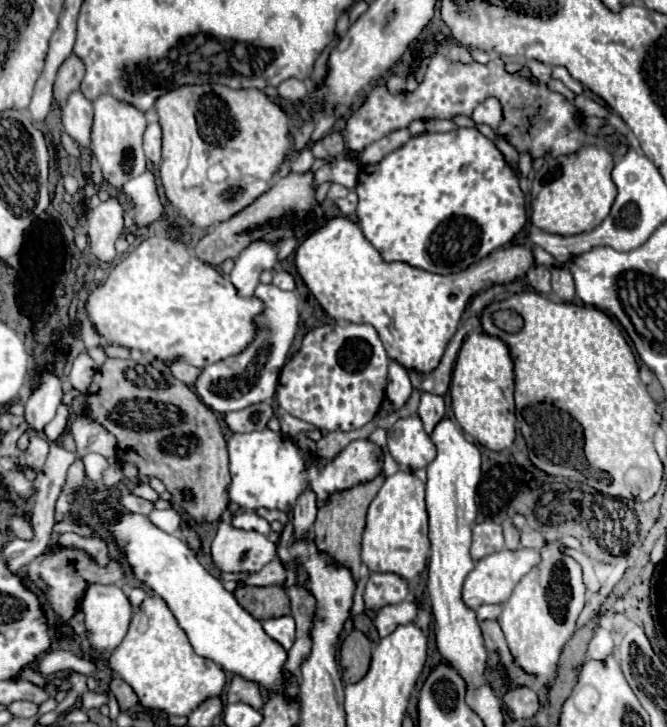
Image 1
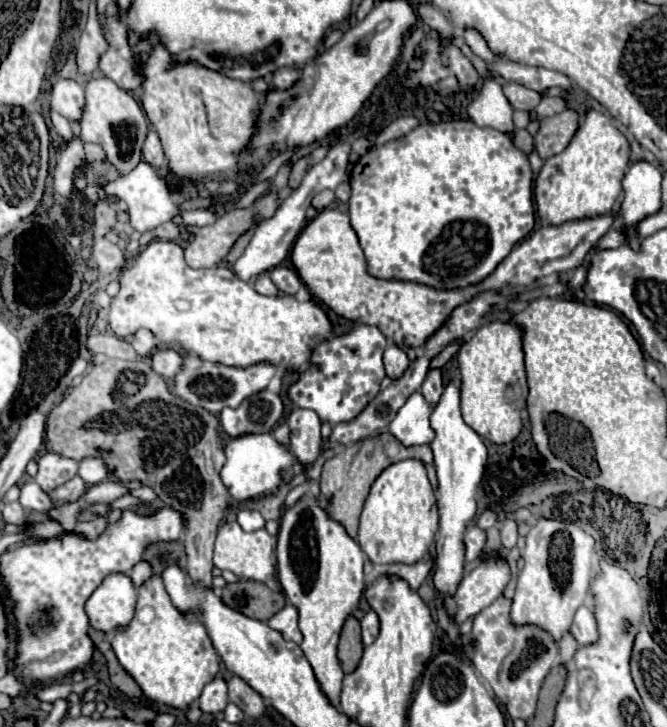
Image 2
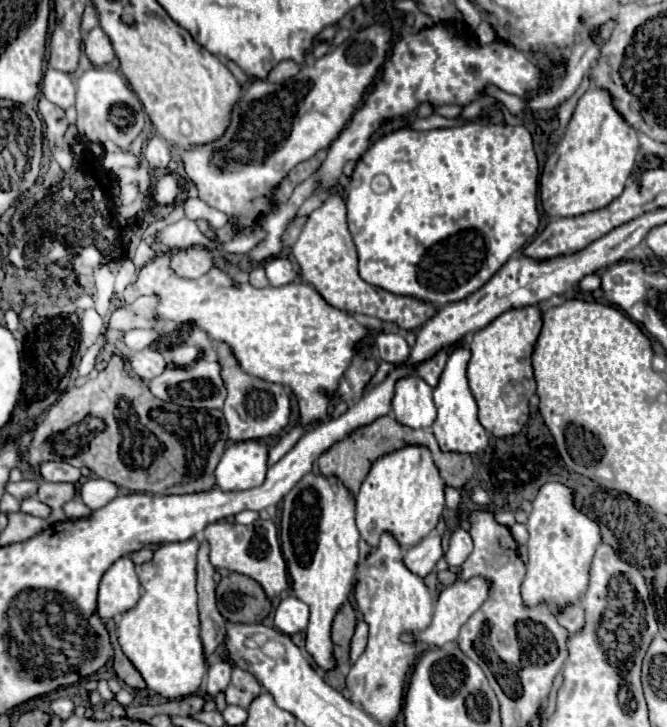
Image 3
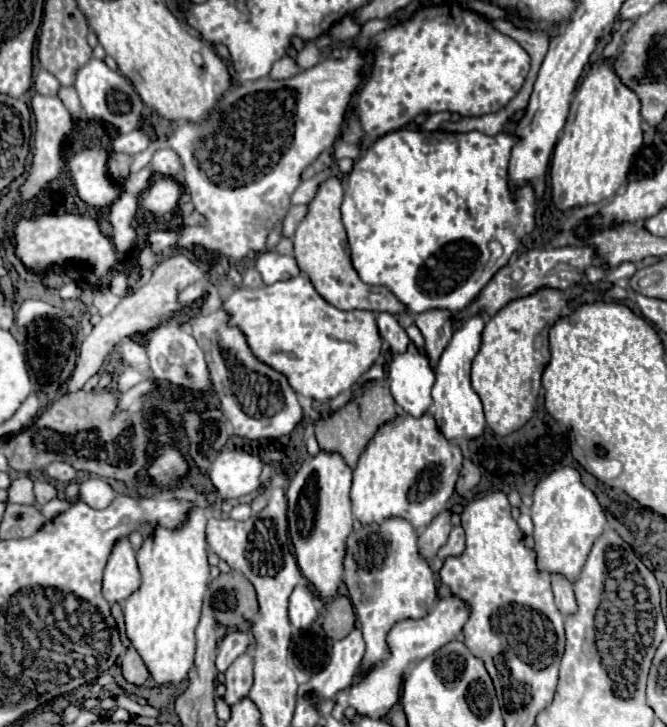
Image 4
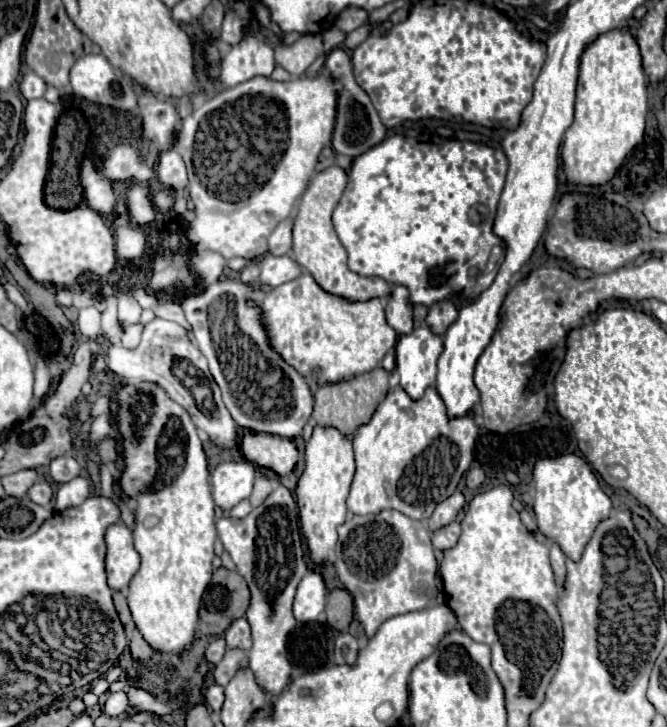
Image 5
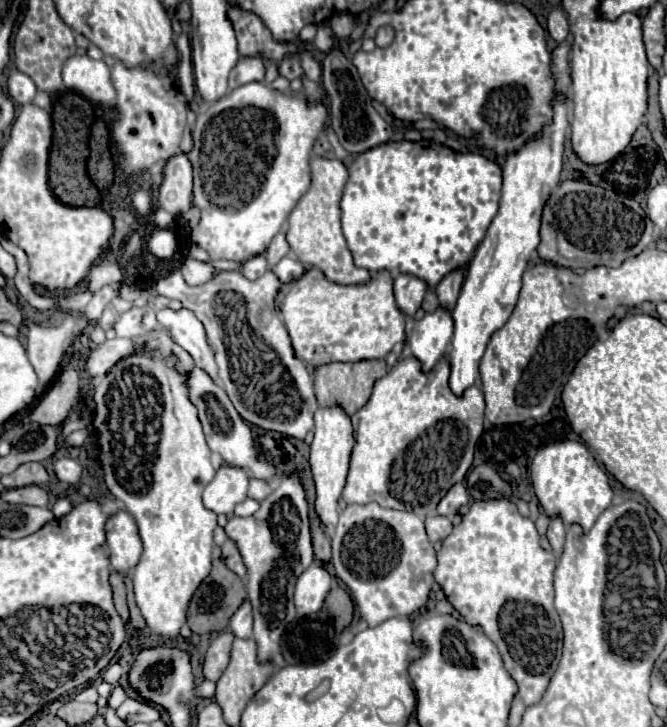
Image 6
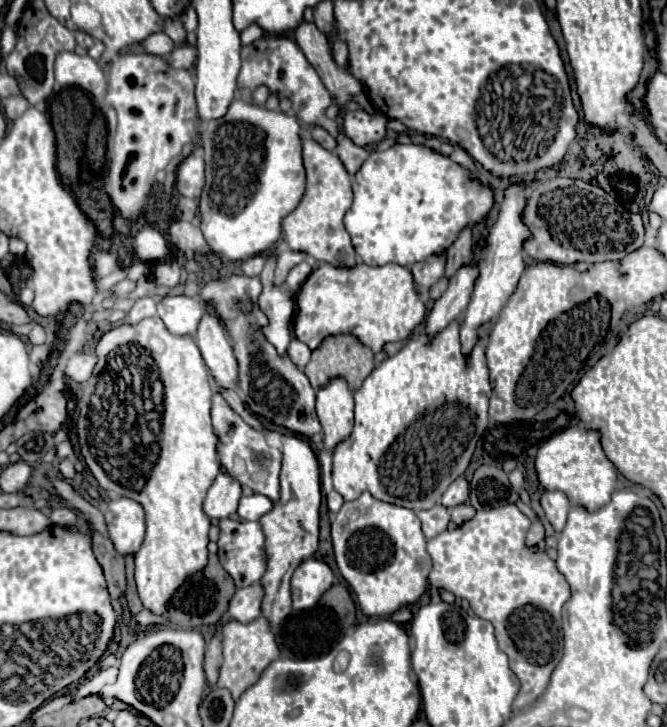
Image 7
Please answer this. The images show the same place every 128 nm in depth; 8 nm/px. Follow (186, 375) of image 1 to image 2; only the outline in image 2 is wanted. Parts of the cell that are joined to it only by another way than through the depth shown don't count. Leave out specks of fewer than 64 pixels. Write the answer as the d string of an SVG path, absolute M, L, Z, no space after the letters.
M156 348L152 352L152 370L164 378L172 378L182 368L182 356L178 356L174 350Z

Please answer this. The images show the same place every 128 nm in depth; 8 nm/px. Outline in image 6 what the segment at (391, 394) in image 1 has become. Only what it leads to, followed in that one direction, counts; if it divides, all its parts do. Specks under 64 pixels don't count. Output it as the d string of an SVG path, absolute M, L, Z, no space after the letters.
M400 272L400 276L394 276L396 302L408 318L412 318L414 312L420 308L426 292L428 284L424 284L424 280L420 280L418 276L408 276L404 272Z

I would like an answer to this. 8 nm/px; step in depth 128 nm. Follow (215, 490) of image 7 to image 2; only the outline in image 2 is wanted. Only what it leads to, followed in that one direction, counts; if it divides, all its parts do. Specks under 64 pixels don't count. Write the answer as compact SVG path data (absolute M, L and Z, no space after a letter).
M246 434L232 438L230 444L226 444L226 464L220 472L220 478L224 486L228 488L230 496L236 500L246 500L252 496L264 496L264 494L274 494L282 482L280 472L288 470L292 462L292 454L280 446L272 434Z

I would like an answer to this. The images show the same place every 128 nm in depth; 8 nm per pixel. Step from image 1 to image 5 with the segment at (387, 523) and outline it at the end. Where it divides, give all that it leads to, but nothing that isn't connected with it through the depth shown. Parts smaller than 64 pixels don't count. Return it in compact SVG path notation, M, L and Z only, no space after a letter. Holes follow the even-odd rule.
M400 386L390 388L370 422L354 432L356 474L346 500L348 510L352 514L376 514L392 508L414 520L430 518L436 504L456 490L464 472L470 468L476 436L474 414L468 412L468 416L450 418L434 386L420 400L412 400ZM428 448L430 470L426 460ZM406 494L412 494L412 502L404 500Z

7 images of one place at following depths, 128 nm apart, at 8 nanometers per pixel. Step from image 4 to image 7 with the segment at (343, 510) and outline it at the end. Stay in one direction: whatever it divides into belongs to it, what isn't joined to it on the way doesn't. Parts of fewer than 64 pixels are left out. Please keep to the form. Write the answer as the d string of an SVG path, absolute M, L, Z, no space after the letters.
M334 376L324 388L316 390L316 412L324 432L324 446L332 450L348 438L354 426L354 394L342 376Z

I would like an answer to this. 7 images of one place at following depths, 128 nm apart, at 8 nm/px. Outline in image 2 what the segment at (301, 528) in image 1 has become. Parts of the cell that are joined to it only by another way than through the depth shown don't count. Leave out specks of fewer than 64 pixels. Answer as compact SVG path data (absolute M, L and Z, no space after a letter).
M294 408L288 418L288 426L292 432L290 446L294 456L306 466L310 466L320 452L320 418L312 410Z

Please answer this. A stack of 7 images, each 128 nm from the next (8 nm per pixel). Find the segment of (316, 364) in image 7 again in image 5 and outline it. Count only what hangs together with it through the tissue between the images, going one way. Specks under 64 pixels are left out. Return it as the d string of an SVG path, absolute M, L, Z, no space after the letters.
M374 368L364 376L354 376L352 380L344 380L344 384L324 384L314 392L314 414L312 418L322 426L336 426L348 438L352 438L356 426L366 424L374 414L378 402L388 392L388 372L384 368Z

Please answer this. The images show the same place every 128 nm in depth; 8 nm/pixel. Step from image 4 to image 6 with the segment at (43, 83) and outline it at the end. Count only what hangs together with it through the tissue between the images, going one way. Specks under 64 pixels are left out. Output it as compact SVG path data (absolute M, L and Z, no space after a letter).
M10 72L6 78L6 92L18 104L28 104L36 96L34 82L22 72Z

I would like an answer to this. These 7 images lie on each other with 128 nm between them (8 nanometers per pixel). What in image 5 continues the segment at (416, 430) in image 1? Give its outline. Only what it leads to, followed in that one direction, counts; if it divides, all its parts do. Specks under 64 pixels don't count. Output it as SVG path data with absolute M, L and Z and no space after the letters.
M428 324L398 338L396 372L400 374L400 386L414 400L436 382L436 360L440 358L440 348L444 348L444 338L442 334L432 332Z

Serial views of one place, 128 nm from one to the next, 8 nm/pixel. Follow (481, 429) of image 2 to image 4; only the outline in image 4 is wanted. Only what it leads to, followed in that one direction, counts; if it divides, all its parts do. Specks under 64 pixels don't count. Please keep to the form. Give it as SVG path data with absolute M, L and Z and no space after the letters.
M540 288L534 294L508 302L488 320L480 352L472 362L472 388L484 404L486 424L494 434L508 436L532 418L540 378L550 360L548 332L562 318L564 306L568 306L568 300L562 290Z

